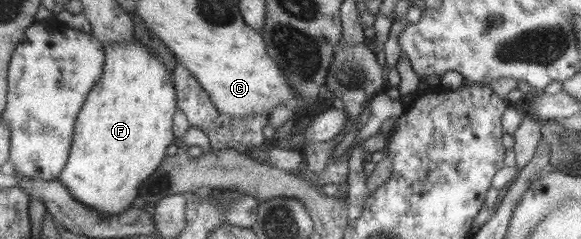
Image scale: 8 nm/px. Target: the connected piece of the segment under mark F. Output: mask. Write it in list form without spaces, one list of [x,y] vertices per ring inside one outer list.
[[[136,37],[126,43],[103,43],[103,48],[106,52],[104,75],[90,91],[89,99],[79,113],[73,150],[65,171],[58,179],[80,203],[104,215],[120,215],[138,203],[142,185],[160,169],[170,143],[177,143],[173,123],[179,103],[173,71],[144,42]]]

